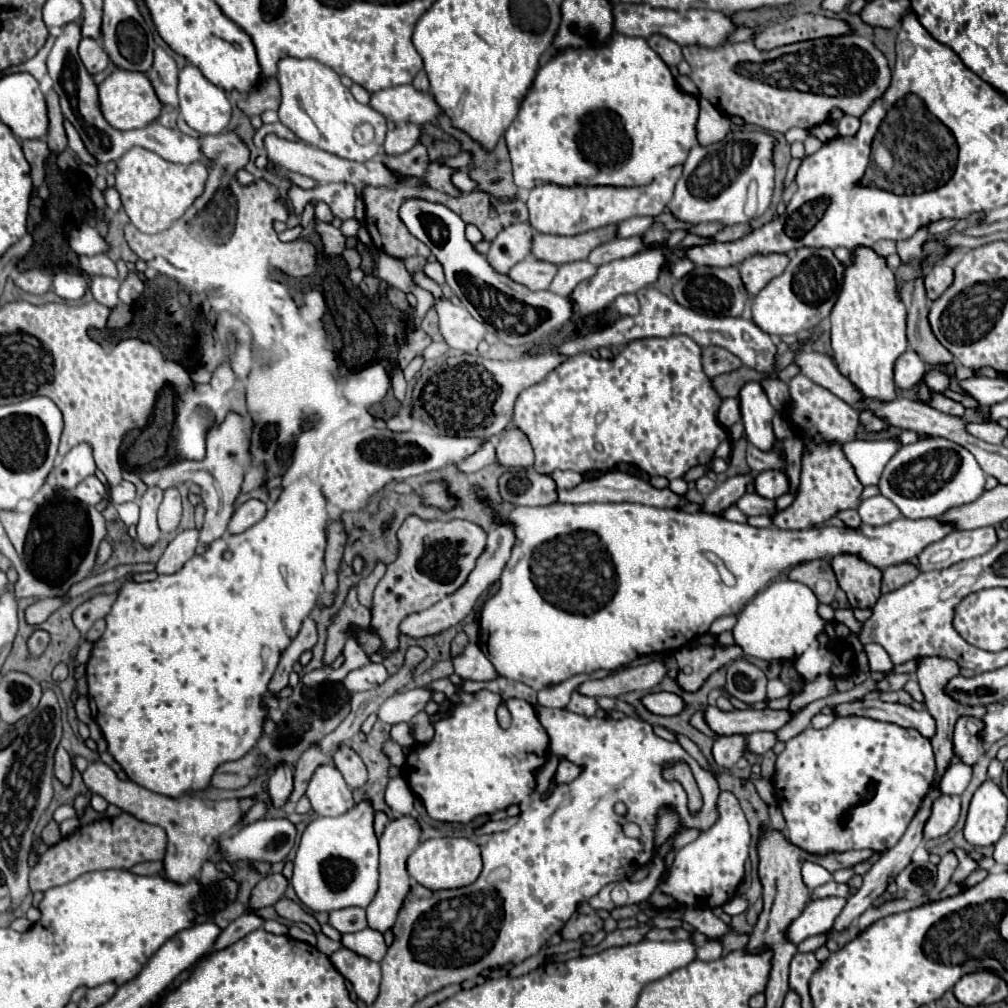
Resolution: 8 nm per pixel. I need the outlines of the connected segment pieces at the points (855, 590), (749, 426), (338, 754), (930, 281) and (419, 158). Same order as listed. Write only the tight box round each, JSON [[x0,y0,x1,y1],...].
[[831,555,881,609],[739,381,775,451],[333,743,367,789],[925,263,953,301],[385,143,429,177]]

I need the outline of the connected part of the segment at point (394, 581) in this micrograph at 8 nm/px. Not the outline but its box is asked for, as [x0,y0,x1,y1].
[371,517,487,653]

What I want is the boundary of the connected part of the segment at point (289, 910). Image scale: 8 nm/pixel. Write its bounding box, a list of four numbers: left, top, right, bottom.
[275,899,323,939]

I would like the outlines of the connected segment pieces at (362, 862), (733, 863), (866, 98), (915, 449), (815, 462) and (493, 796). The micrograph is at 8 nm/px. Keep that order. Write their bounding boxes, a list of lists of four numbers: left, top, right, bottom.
[[291,799,379,911],[649,791,749,909],[683,35,891,133],[879,437,987,519],[773,375,863,529],[401,691,547,823]]

